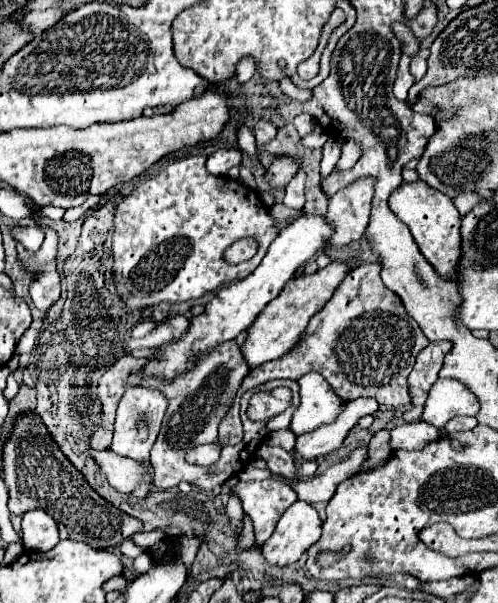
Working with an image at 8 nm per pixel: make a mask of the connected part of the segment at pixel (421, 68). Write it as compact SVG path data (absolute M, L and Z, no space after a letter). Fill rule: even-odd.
M420 49L414 57L412 57L412 65L410 71L416 79L420 79L426 73L426 57L428 57L428 49Z

